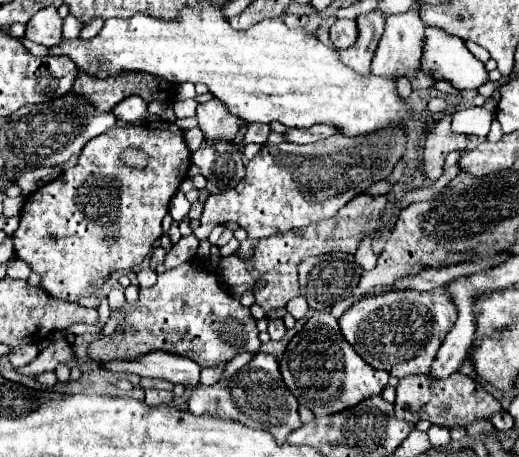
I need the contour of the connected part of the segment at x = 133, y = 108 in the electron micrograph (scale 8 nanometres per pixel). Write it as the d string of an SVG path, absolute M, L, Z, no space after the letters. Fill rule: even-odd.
M132 95L132 97L128 97L126 101L120 101L120 103L112 109L112 115L114 115L116 119L120 119L120 121L130 123L130 121L136 121L136 119L140 119L140 117L146 117L148 113L146 113L146 103L144 103L138 95Z

